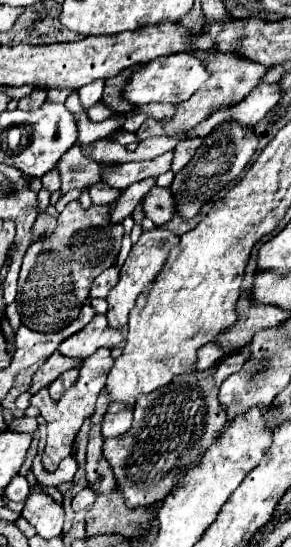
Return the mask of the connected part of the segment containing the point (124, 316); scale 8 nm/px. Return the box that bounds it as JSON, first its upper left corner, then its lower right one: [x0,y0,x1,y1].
[106,229,178,329]

